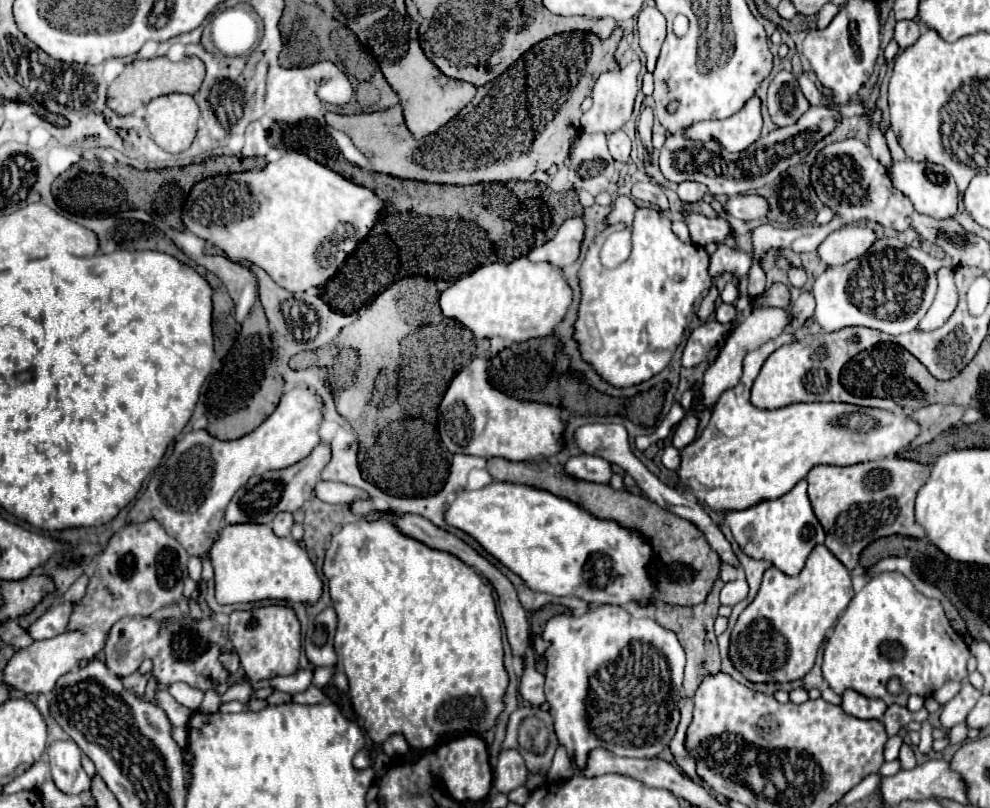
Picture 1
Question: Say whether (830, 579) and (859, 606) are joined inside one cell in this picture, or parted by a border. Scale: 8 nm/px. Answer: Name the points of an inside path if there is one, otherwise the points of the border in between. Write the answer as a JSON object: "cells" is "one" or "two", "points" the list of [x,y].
{"cells":"two","points":[[824,647],[830,631],[835,627],[839,616],[846,610],[857,590]]}

